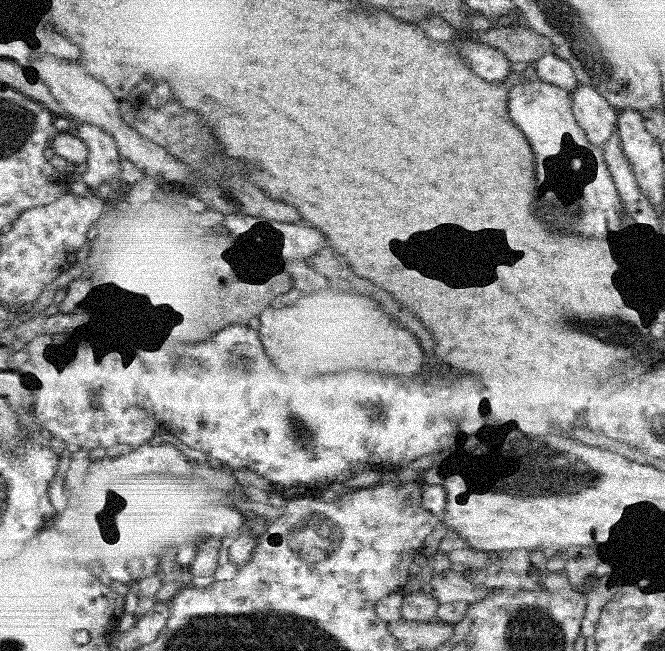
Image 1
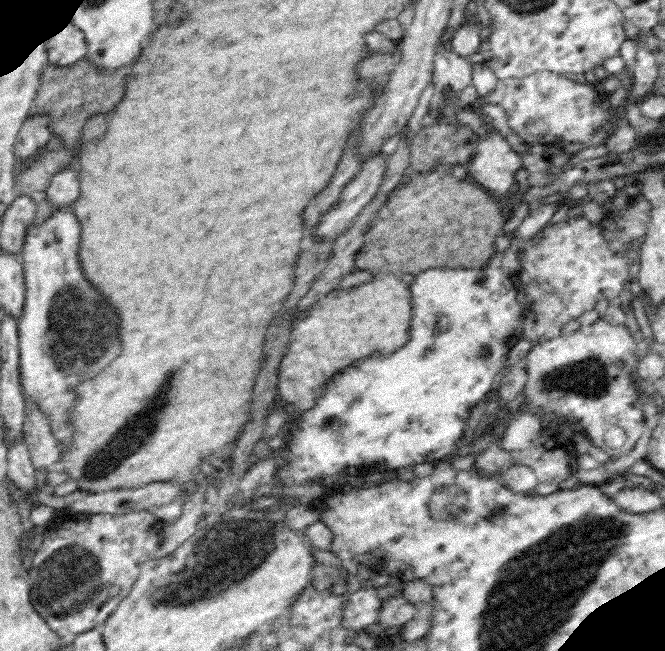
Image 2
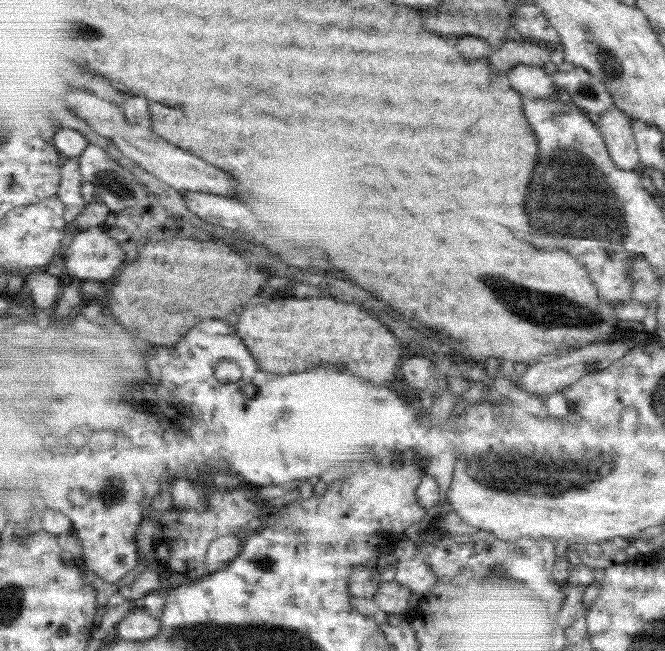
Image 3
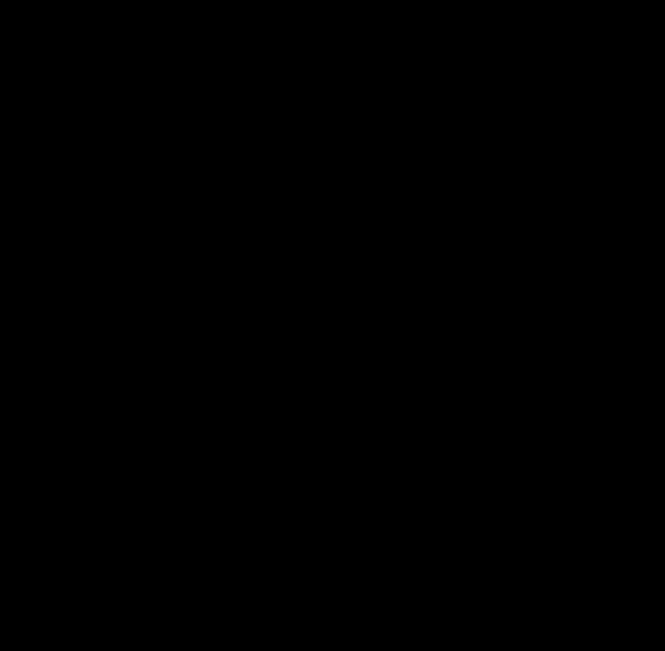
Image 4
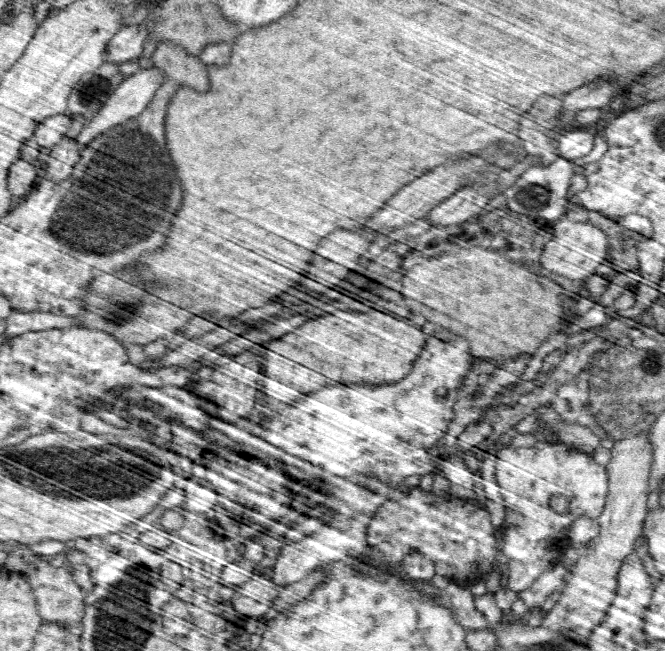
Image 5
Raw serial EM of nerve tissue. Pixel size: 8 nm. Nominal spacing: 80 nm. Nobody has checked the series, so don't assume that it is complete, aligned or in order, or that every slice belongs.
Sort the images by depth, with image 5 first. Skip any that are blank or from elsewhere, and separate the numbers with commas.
5, 3, 2, 1

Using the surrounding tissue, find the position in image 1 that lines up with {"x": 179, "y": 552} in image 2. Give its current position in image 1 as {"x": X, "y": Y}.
{"x": 571, "y": 442}

